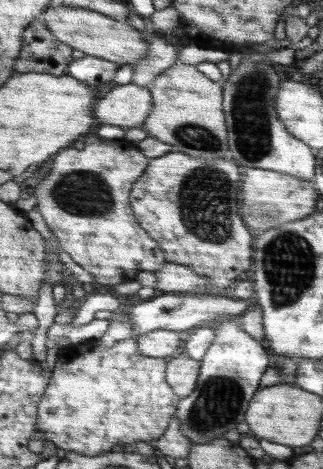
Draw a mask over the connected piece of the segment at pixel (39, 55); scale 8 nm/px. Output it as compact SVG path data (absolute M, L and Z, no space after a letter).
M39 19L25 30L25 50L17 58L17 72L47 73L63 76L67 72L74 48L61 42Z

